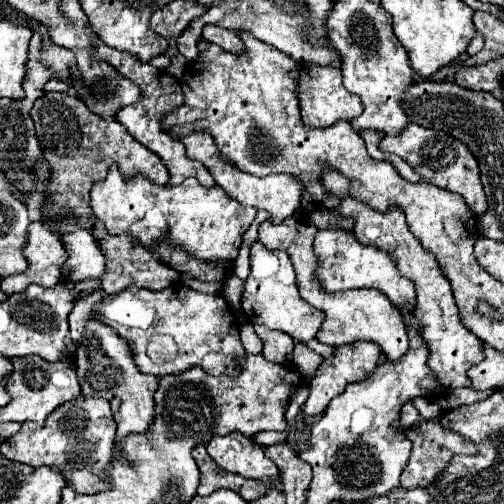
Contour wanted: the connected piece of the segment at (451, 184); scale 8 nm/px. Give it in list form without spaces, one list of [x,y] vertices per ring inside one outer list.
[[[409,124],[399,136],[385,136],[381,142],[381,148],[383,148],[383,152],[391,152],[391,154],[397,154],[403,160],[407,160],[407,164],[411,164],[431,184],[445,188],[449,192],[461,194],[473,214],[483,214],[487,210],[485,192],[479,182],[477,160],[471,156],[469,148],[461,140],[455,140],[453,136],[449,136],[443,130]]]

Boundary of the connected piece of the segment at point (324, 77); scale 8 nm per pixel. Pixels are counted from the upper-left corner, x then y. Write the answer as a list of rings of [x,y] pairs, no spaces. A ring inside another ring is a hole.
[[[305,64],[301,68],[303,68],[303,92],[299,96],[299,104],[301,104],[303,124],[315,126],[315,128],[325,128],[339,120],[351,122],[353,118],[359,116],[359,112],[363,112],[361,98],[353,96],[349,90],[345,90],[339,68],[317,66],[317,64]]]

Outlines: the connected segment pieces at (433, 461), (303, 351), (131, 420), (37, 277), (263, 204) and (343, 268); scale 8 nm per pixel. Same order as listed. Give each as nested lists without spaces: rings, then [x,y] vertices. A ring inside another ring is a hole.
[[[427,420],[427,422],[423,422],[423,424],[415,426],[415,428],[403,430],[403,432],[413,442],[409,462],[407,462],[407,466],[405,466],[403,474],[401,474],[401,486],[403,488],[429,486],[435,480],[435,476],[445,468],[447,460],[453,454],[471,454],[471,452],[475,452],[473,444],[467,444],[467,440],[463,440],[461,436],[457,436],[451,430],[443,430],[443,426],[439,422],[433,422],[433,420]]]
[[[295,342],[293,364],[299,368],[299,372],[303,372],[305,376],[311,376],[311,372],[315,372],[321,362],[323,358],[317,352],[313,352],[305,342]]]
[[[97,286],[91,294],[77,298],[69,314],[69,328],[71,328],[71,340],[77,346],[75,362],[77,362],[77,378],[81,384],[81,392],[83,396],[107,398],[111,402],[111,410],[117,422],[117,440],[119,440],[131,432],[145,432],[149,428],[153,416],[153,394],[159,378],[143,374],[135,366],[127,340],[123,340],[111,326],[95,318],[93,306],[101,302],[105,296],[107,294],[103,292],[103,288]]]
[[[31,222],[29,228],[29,242],[27,242],[27,262],[29,268],[23,274],[7,276],[1,280],[1,290],[11,296],[15,292],[25,292],[29,284],[39,284],[45,288],[55,286],[59,276],[59,264],[67,258],[67,252],[63,252],[61,240],[43,224]]]
[[[201,132],[191,134],[191,136],[185,136],[181,142],[185,144],[187,154],[191,154],[193,160],[199,160],[209,168],[217,186],[221,186],[229,198],[237,200],[243,206],[253,206],[253,208],[259,208],[259,210],[267,210],[269,216],[271,216],[271,222],[279,224],[285,218],[289,218],[291,214],[295,214],[295,210],[299,208],[305,188],[303,188],[303,182],[297,180],[297,176],[293,176],[293,174],[291,176],[271,174],[271,176],[265,176],[265,178],[255,178],[253,174],[245,174],[219,154],[219,150],[217,150],[217,146],[215,146],[215,142],[209,134],[201,134]]]
[[[317,232],[313,250],[315,250],[315,256],[319,258],[315,276],[325,292],[375,288],[383,292],[393,306],[415,310],[417,302],[415,302],[415,288],[411,280],[395,272],[395,260],[391,260],[391,256],[385,256],[385,252],[379,252],[377,248],[355,242],[355,236],[351,236],[349,232]]]

